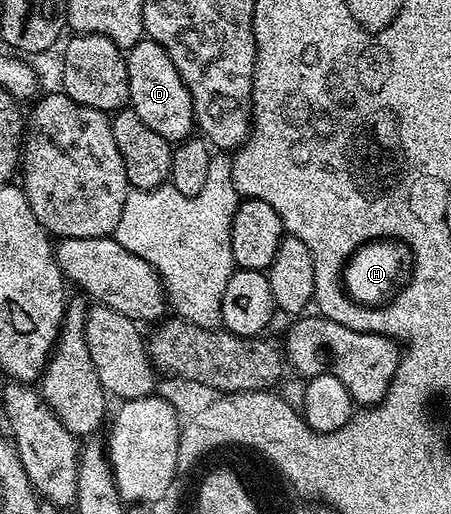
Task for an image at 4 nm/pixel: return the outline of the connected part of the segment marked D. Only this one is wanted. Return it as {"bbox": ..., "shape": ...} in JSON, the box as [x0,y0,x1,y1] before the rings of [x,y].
{"bbox":[126,39,194,141],"shape":[[[141,39],[133,49],[127,50],[126,56],[130,79],[130,108],[136,112],[138,119],[142,119],[142,123],[146,123],[146,127],[150,127],[150,131],[158,131],[158,135],[162,135],[167,141],[187,141],[194,133],[192,100],[170,55],[166,55],[166,51],[158,43]]]}

